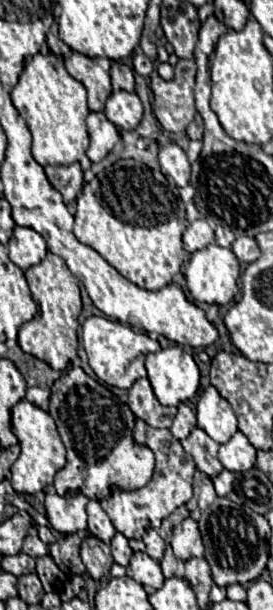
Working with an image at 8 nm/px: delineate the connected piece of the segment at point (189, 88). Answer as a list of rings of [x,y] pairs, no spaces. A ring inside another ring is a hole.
[[[179,60],[175,66],[175,80],[165,82],[155,70],[151,74],[151,90],[155,96],[153,112],[167,132],[183,132],[195,116],[195,86],[197,66],[193,60]]]

